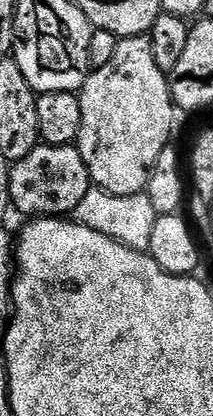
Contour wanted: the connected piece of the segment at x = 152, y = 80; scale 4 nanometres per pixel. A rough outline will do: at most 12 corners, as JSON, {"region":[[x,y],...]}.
{"region":[[148,35],[78,94],[93,186],[145,192],[172,137]]}

